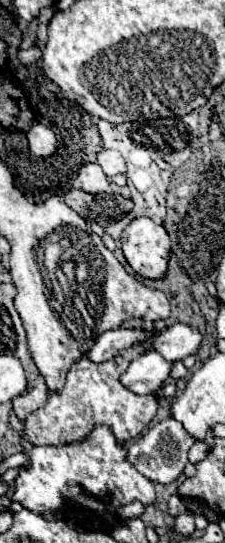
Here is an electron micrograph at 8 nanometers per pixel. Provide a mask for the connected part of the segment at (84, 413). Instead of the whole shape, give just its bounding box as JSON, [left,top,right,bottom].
[22,355,158,445]

